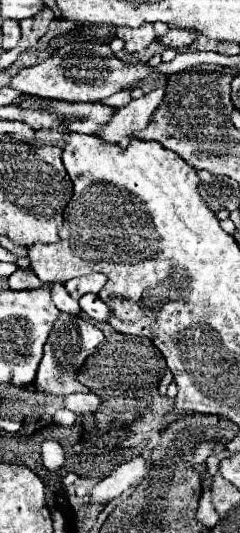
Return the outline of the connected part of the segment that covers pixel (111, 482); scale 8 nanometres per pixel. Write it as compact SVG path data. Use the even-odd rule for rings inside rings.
M135 457L111 471L109 477L99 481L91 491L91 505L105 505L111 499L119 497L123 491L127 491L131 485L135 485L139 479L143 479L147 473L147 465L143 457Z

